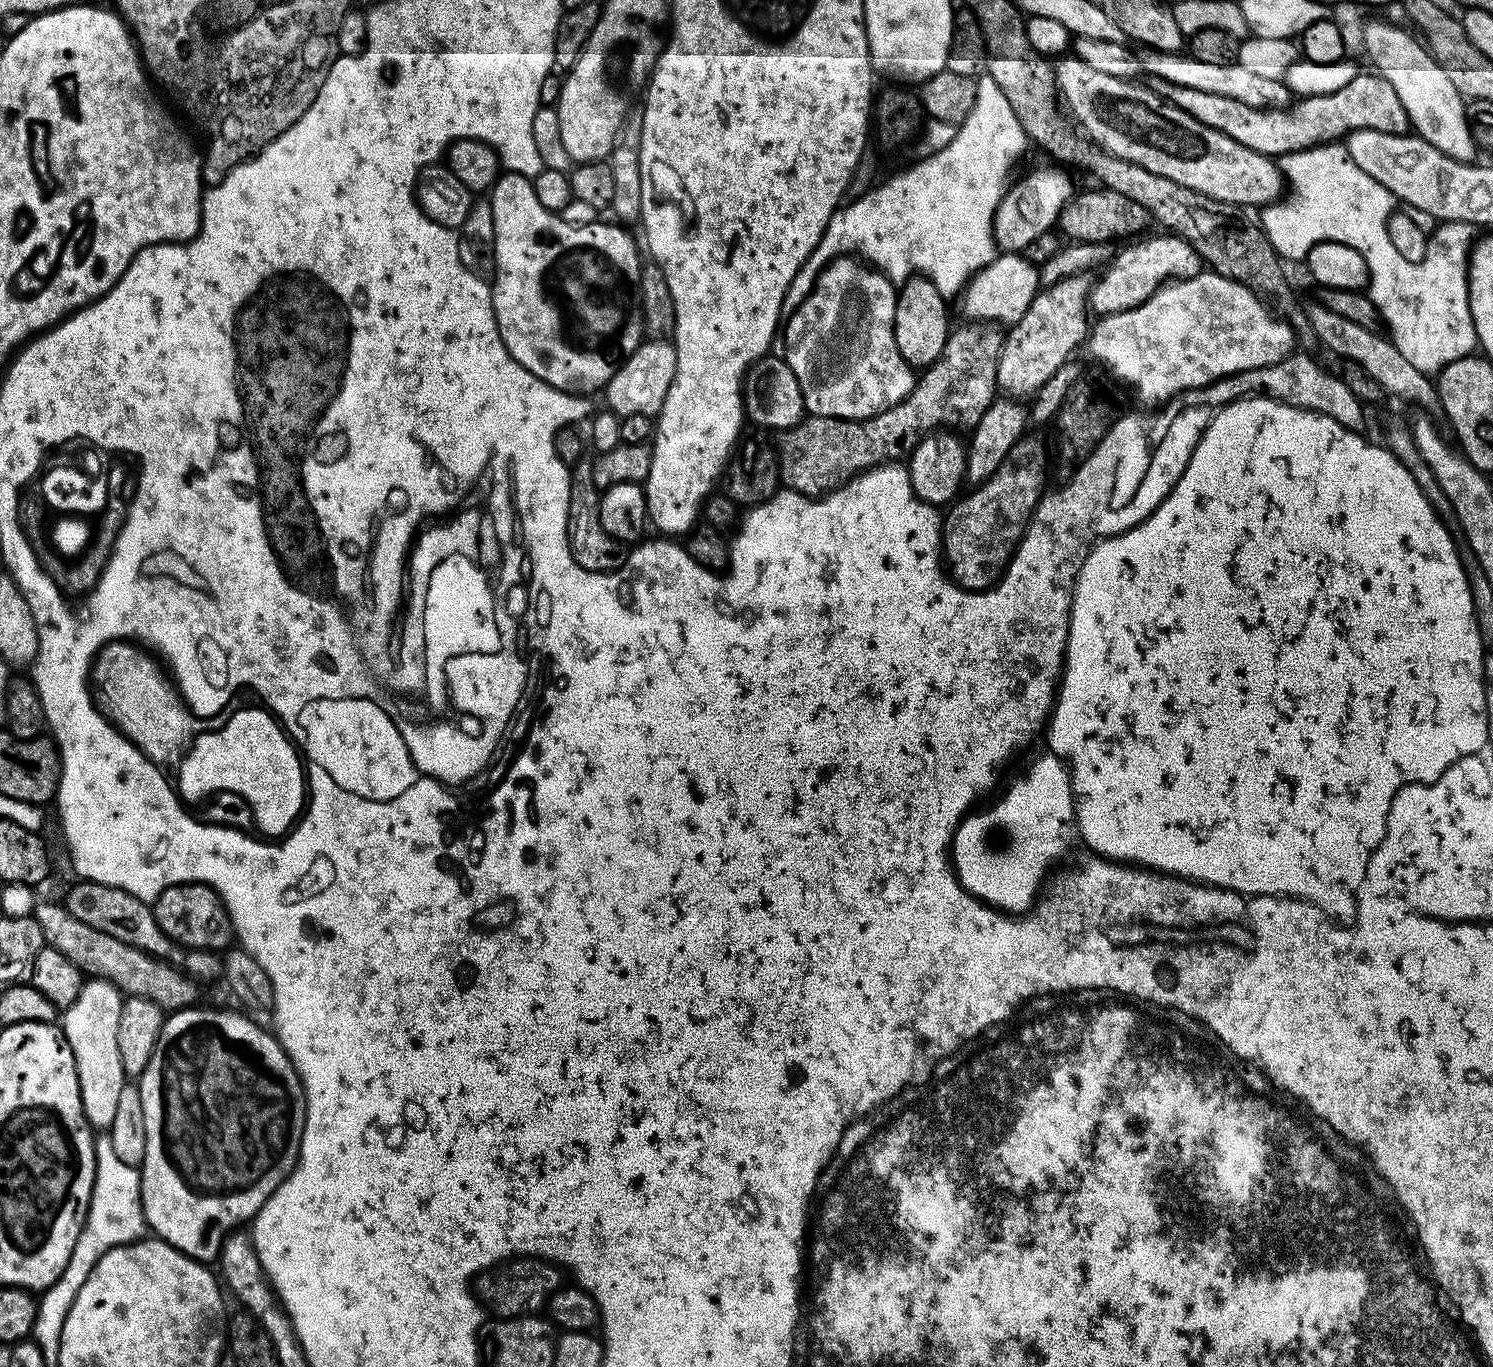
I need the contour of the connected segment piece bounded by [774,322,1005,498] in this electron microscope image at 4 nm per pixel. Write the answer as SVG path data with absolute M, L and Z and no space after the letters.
M968 322L965 328L949 331L948 341L942 354L923 369L917 379L916 389L900 404L890 410L872 416L868 420L839 420L829 416L805 415L799 424L783 429L779 433L780 441L775 441L776 461L780 464L780 478L785 489L803 496L819 497L827 494L841 484L848 483L854 476L876 467L878 464L893 461L911 453L920 442L921 436L931 434L941 426L948 430L971 430L986 414L986 410L997 399L996 375L998 374L998 358L1004 345L1005 333L999 332L992 322Z

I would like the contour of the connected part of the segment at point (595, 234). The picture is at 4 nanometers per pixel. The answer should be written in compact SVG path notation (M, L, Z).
M515 170L505 171L497 179L490 189L490 199L492 213L494 214L494 238L492 239L496 257L494 272L495 275L500 275L496 281L493 279L490 284L492 289L492 309L496 315L496 325L506 350L523 368L530 370L530 374L534 374L542 382L546 382L563 392L589 394L588 392L596 392L599 388L600 391L607 389L610 378L614 378L617 368L620 367L623 361L627 360L630 354L634 354L634 350L640 348L646 336L644 313L640 311L638 303L638 285L642 259L640 260L640 252L636 249L631 234L628 233L631 231L616 222L611 222L612 224L602 224L602 222L573 224L564 220L560 214L547 209L546 206L542 206L538 200L538 194L535 193L533 181L527 175Z

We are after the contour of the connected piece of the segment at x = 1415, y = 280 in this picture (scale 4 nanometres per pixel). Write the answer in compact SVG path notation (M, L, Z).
M1329 142L1305 152L1287 152L1282 158L1282 172L1290 181L1292 196L1265 205L1258 215L1267 240L1281 258L1307 259L1312 240L1333 240L1358 250L1368 267L1366 294L1379 310L1386 328L1388 324L1386 332L1392 344L1418 370L1439 374L1450 362L1477 351L1476 327L1468 305L1473 225L1453 220L1437 223L1428 237L1426 258L1417 264L1406 262L1394 250L1388 233L1394 197L1382 182L1370 178L1353 162L1343 143Z

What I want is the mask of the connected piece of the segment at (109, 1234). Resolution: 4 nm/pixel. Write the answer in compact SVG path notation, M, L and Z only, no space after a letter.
M96 1140L96 1177L92 1187L92 1201L88 1203L88 1215L84 1217L84 1227L74 1242L70 1258L94 1258L95 1264L102 1254L119 1244L131 1244L146 1232L144 1208L140 1204L140 1170L137 1166L126 1166L118 1154L114 1154L111 1140Z

